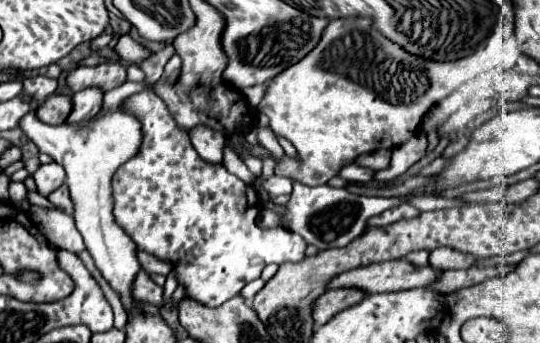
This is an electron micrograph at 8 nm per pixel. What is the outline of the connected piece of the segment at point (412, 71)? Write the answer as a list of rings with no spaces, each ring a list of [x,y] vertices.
[[[339,18],[331,20],[321,34],[321,42],[297,64],[289,66],[267,84],[261,100],[261,112],[269,116],[271,128],[277,136],[287,138],[299,152],[299,162],[284,155],[276,160],[275,172],[279,176],[295,178],[307,186],[327,184],[341,166],[353,162],[359,154],[377,148],[395,148],[407,142],[421,124],[421,118],[445,96],[459,88],[469,76],[475,74],[475,56],[455,62],[431,62],[405,52],[377,30],[371,28],[369,18]]]

